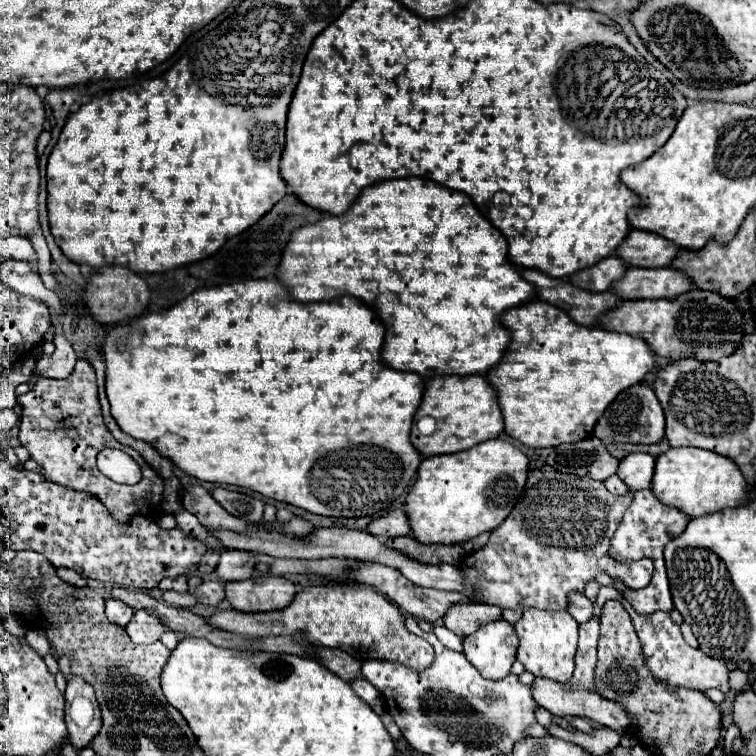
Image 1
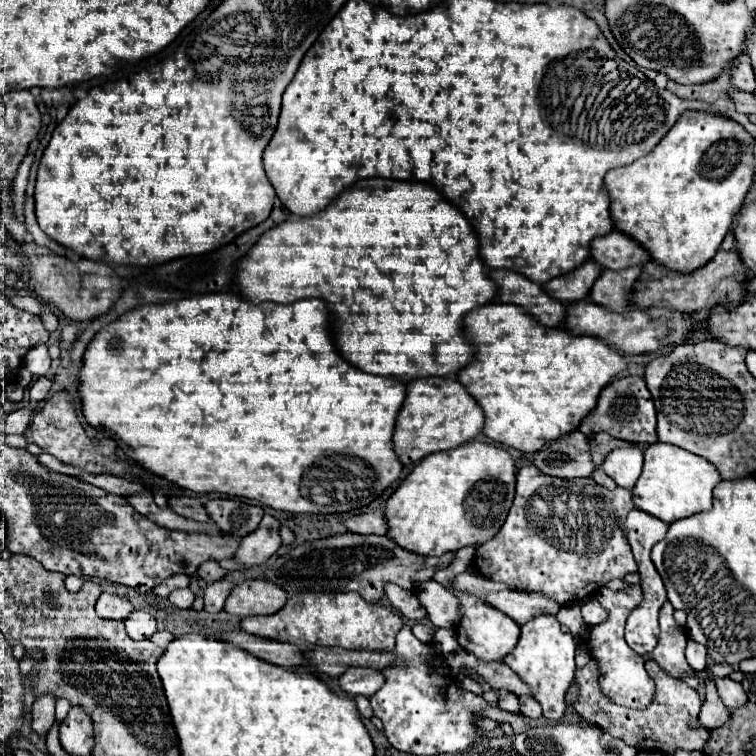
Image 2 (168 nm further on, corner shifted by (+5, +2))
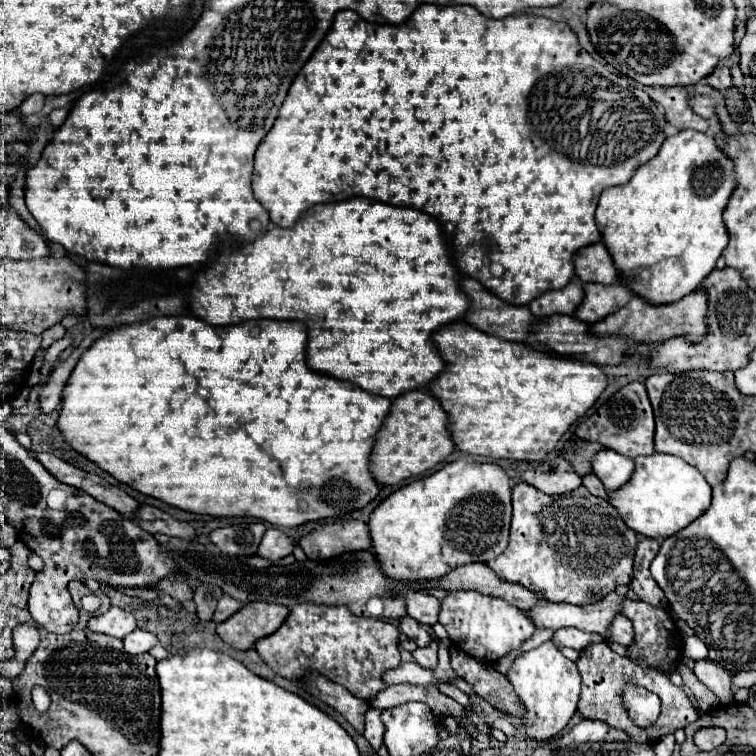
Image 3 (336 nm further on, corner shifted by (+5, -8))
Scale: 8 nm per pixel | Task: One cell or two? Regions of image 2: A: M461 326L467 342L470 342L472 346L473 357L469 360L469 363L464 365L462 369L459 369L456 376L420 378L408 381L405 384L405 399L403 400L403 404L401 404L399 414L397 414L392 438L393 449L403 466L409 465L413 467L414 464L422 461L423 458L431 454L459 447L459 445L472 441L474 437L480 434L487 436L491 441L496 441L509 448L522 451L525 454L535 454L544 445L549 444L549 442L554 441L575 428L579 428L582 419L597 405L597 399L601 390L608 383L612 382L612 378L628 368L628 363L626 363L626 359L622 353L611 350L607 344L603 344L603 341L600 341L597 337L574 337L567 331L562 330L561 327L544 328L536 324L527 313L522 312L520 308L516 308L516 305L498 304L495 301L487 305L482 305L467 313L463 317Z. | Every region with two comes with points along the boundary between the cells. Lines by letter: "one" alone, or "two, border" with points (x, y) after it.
A: two, border (456, 376), (456, 380), (482, 411), (484, 417), (482, 433)

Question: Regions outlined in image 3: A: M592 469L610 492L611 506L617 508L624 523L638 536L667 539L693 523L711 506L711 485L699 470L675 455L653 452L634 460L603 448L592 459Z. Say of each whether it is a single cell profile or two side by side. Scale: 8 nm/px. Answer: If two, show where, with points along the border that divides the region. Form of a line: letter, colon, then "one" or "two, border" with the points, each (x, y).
A: two, border (634, 460), (632, 475), (619, 488), (610, 492)

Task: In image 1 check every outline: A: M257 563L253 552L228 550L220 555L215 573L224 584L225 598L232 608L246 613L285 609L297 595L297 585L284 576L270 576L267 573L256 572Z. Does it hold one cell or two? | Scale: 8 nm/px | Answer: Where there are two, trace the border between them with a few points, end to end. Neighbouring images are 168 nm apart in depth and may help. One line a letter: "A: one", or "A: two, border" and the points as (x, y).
A: two, border (256, 572), (248, 578), (229, 580), (224, 584)

